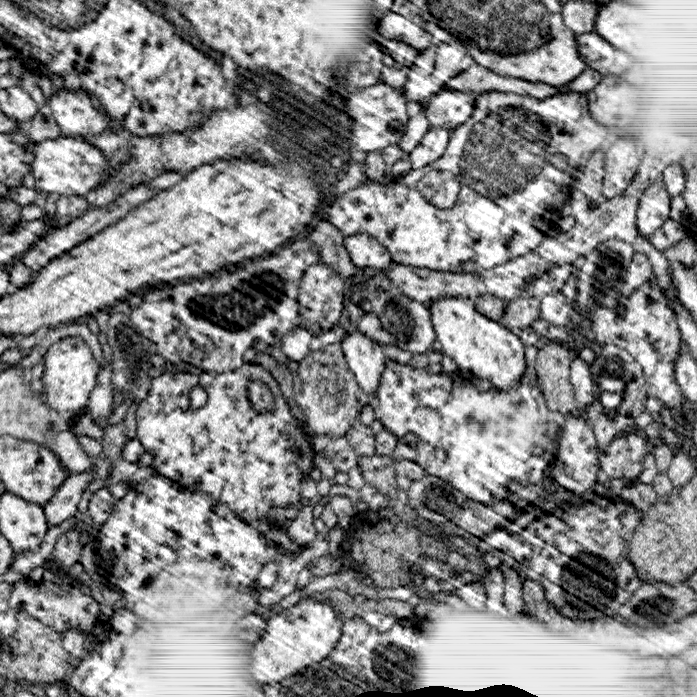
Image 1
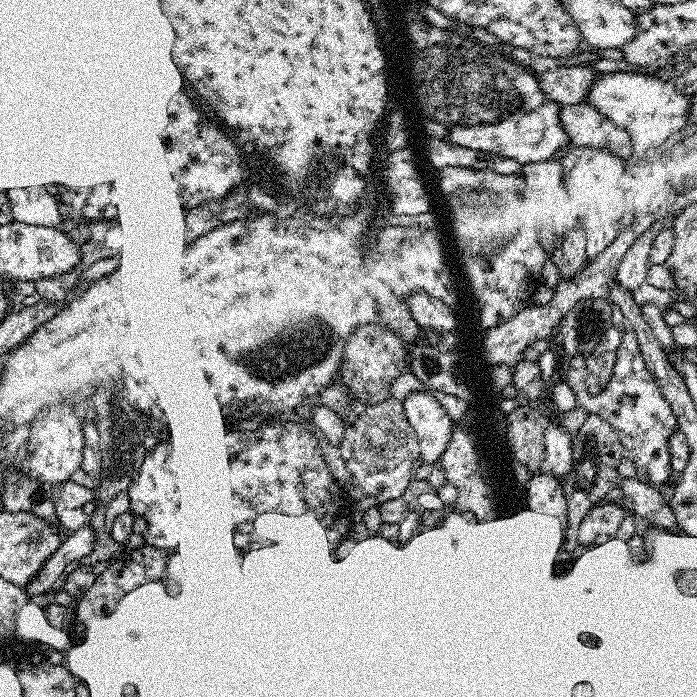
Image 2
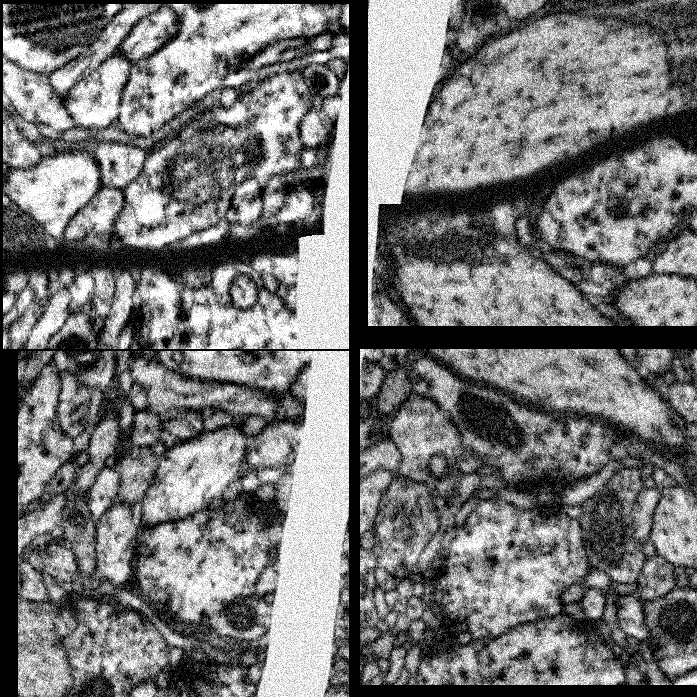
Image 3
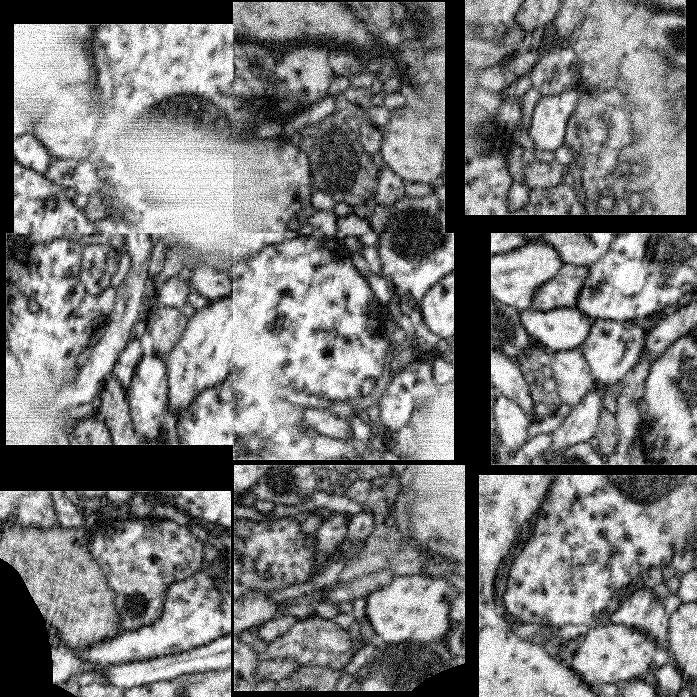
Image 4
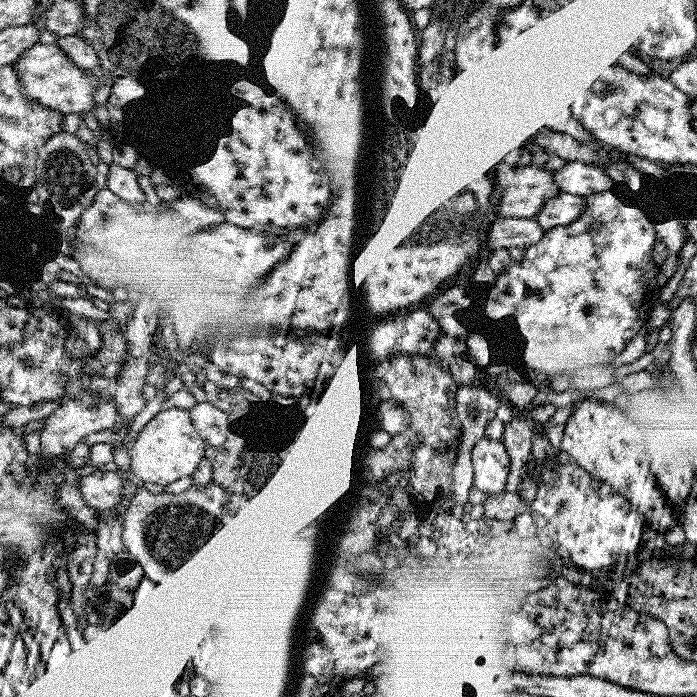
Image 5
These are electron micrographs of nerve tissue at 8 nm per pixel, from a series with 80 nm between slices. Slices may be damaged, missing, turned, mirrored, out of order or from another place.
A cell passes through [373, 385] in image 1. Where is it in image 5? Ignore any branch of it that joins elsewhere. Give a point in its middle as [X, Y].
[491, 467]

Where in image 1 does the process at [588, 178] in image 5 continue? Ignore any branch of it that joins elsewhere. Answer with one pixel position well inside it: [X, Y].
[449, 109]

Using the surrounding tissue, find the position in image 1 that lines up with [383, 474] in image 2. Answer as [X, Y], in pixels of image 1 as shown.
[333, 418]

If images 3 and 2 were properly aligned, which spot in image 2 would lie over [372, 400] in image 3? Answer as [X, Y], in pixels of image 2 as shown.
[432, 335]

